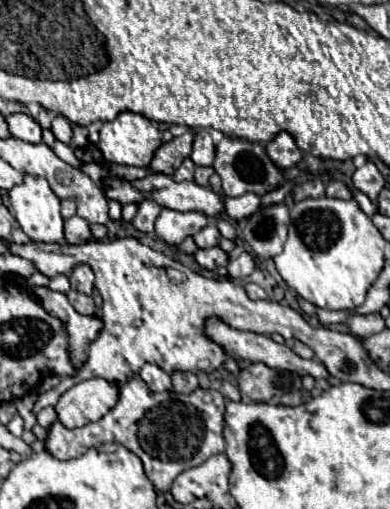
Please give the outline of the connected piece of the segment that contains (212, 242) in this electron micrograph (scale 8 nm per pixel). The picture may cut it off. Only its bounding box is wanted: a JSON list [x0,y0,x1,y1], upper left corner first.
[193,224,221,248]

